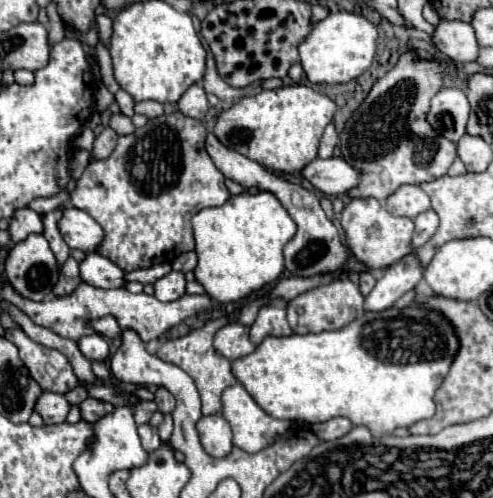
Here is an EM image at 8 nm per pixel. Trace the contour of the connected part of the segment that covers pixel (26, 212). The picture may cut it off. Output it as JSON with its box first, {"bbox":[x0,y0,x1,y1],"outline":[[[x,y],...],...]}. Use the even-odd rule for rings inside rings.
{"bbox":[8,207,42,243],"outline":[[[30,207],[16,209],[16,213],[10,219],[10,229],[8,231],[10,231],[12,243],[20,243],[30,233],[42,233],[42,217],[36,211],[32,211]]]}

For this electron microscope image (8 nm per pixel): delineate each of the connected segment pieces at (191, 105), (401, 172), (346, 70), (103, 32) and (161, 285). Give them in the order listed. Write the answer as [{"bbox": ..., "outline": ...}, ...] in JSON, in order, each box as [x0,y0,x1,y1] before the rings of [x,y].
[{"bbox":[178,85,208,119],"outline":[[[192,85],[178,101],[178,109],[192,119],[202,119],[208,111],[208,101],[206,101],[206,93],[200,85]]]},{"bbox":[340,49,458,201],"outline":[[[410,49],[408,53],[402,53],[396,65],[372,85],[364,103],[352,113],[352,117],[344,125],[344,131],[340,133],[340,155],[354,169],[360,169],[360,185],[356,185],[356,189],[350,189],[348,197],[352,199],[374,197],[378,201],[386,201],[402,185],[422,185],[446,175],[446,171],[458,157],[456,143],[448,141],[446,137],[440,137],[440,133],[436,133],[436,129],[428,125],[430,99],[442,89],[444,79],[446,69],[438,59],[424,61],[416,57],[416,53],[412,53]]]},{"bbox":[300,13,376,83],"outline":[[[330,13],[314,25],[312,33],[300,43],[300,65],[310,83],[348,83],[362,75],[374,59],[376,27],[356,13]]]},{"bbox":[96,15,112,47],"outline":[[[100,15],[96,19],[96,27],[98,27],[98,33],[100,33],[100,41],[104,47],[110,47],[110,37],[112,37],[112,21],[110,17],[106,15]]]},{"bbox":[154,271,186,301],"outline":[[[172,271],[166,277],[158,279],[154,283],[154,295],[160,301],[176,301],[182,295],[186,295],[186,279],[184,279],[184,273]]]}]

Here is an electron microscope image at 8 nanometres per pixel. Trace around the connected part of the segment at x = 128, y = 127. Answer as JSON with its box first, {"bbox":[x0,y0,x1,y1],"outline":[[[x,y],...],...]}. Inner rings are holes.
{"bbox":[110,113,134,135],"outline":[[[118,113],[118,115],[114,115],[114,117],[110,119],[110,127],[112,127],[118,135],[130,135],[130,133],[134,131],[134,125],[132,125],[130,117],[126,117],[126,115],[122,115],[122,113]]]}

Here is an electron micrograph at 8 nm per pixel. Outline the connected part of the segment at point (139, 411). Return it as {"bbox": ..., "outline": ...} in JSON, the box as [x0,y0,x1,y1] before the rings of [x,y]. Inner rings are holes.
{"bbox":[132,401,156,425],"outline":[[[140,401],[132,411],[134,411],[134,417],[136,417],[136,423],[138,423],[138,425],[144,425],[144,423],[148,423],[150,417],[154,415],[156,403],[154,403],[154,401]]]}

